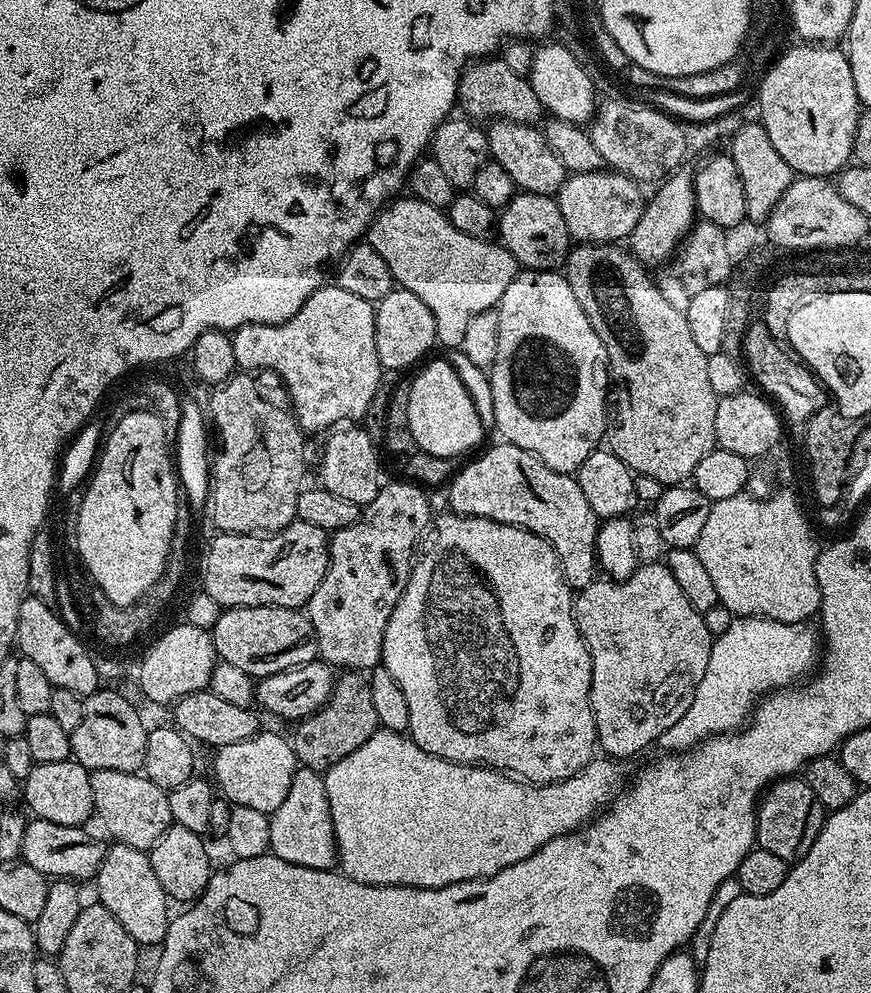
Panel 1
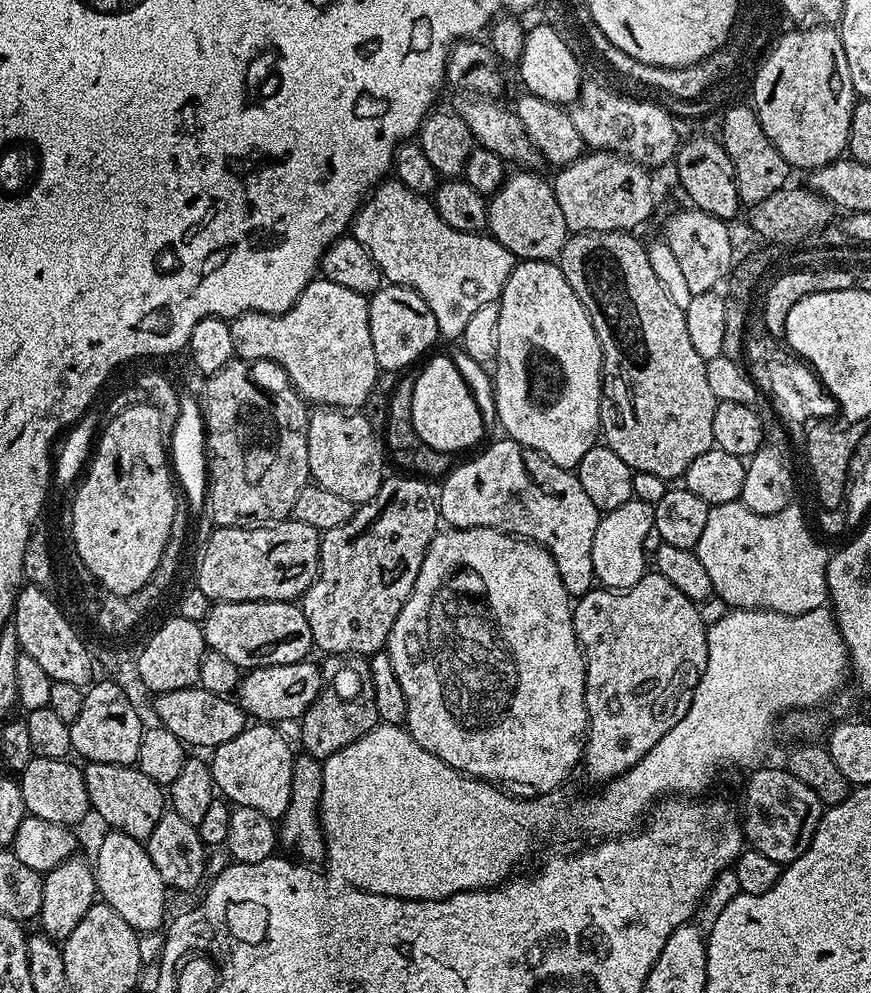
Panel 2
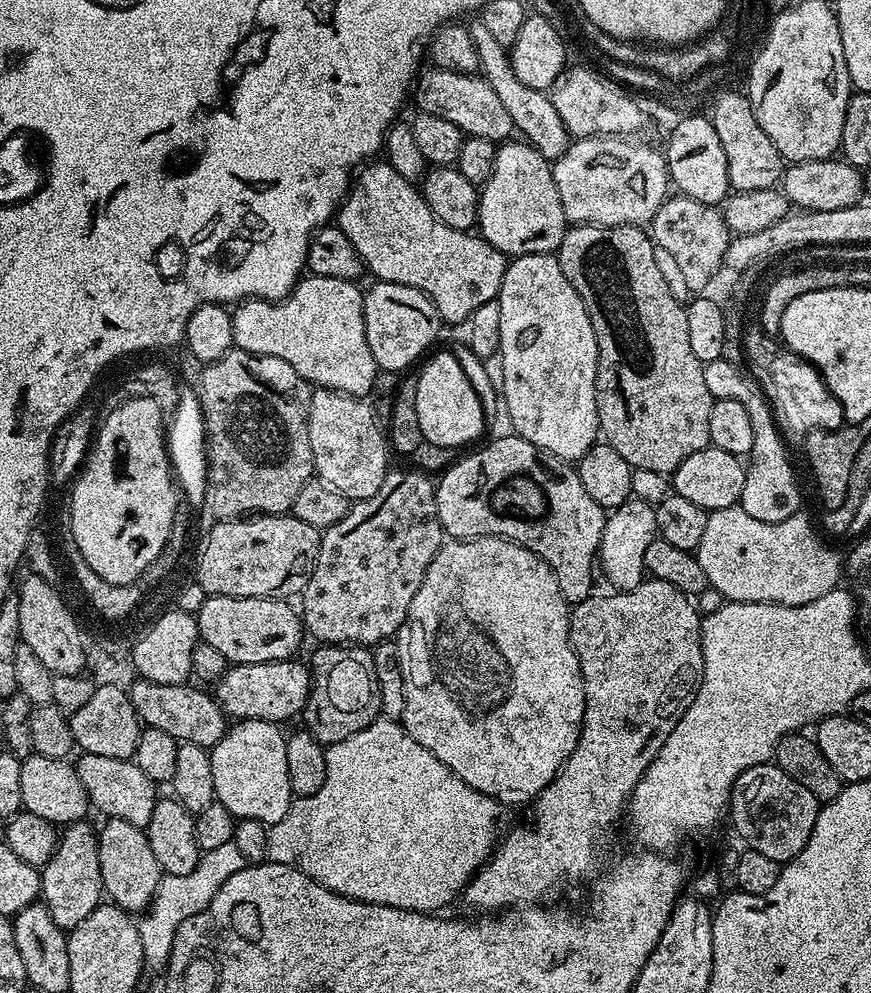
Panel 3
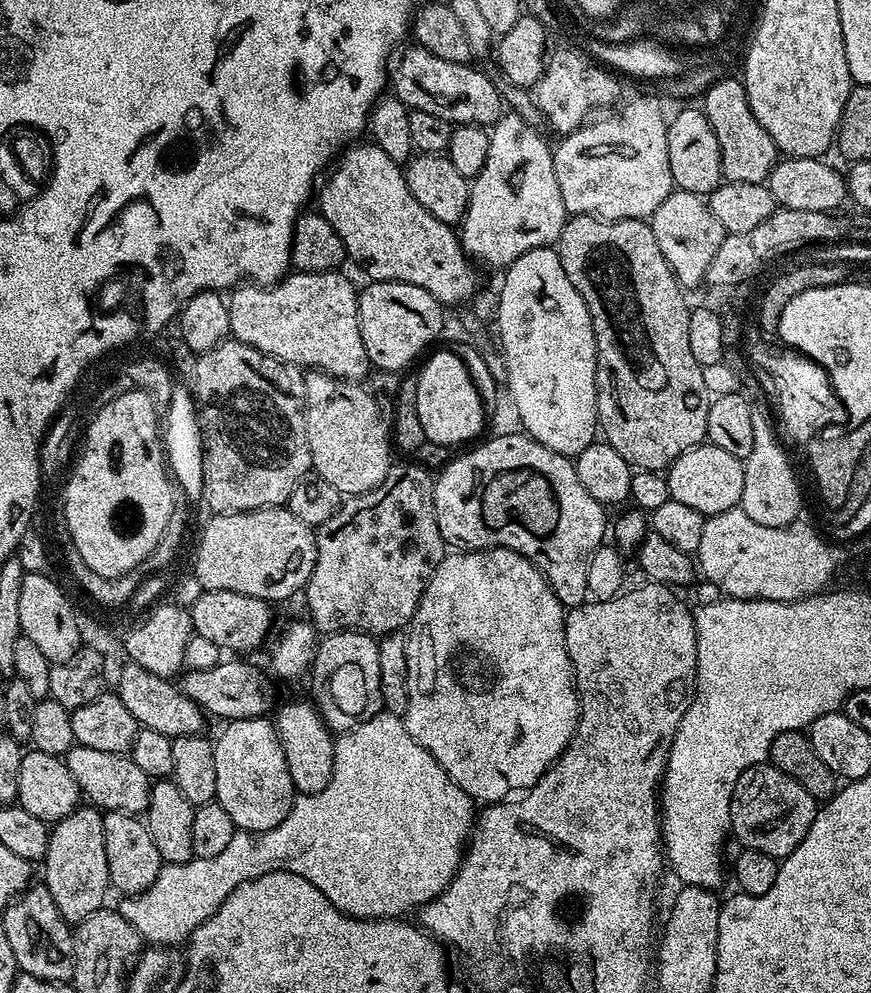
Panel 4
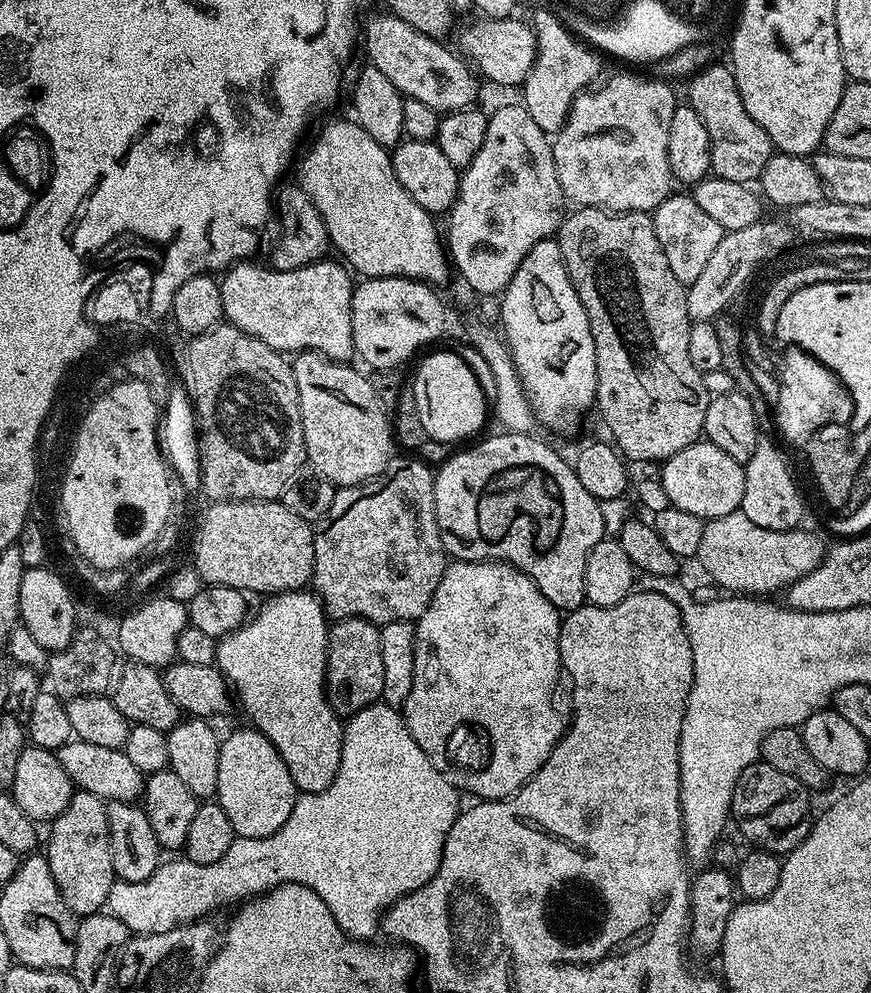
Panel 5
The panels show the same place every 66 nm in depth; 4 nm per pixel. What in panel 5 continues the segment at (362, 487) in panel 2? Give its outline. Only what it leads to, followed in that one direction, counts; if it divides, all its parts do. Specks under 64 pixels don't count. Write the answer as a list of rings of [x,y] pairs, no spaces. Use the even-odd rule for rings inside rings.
[[[302,352],[290,360],[300,395],[302,434],[311,471],[325,476],[337,488],[375,480],[394,459],[394,424],[382,410],[367,375],[348,362],[332,360],[319,352]]]

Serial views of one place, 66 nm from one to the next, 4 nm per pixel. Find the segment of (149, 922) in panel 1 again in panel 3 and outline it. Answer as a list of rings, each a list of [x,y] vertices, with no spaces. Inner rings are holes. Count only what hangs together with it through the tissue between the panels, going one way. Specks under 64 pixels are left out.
[[[108,818],[103,823],[98,828],[98,864],[102,866],[102,882],[107,899],[126,912],[143,913],[151,904],[162,875],[158,858],[154,858],[154,850],[150,850],[148,833],[130,822]]]

